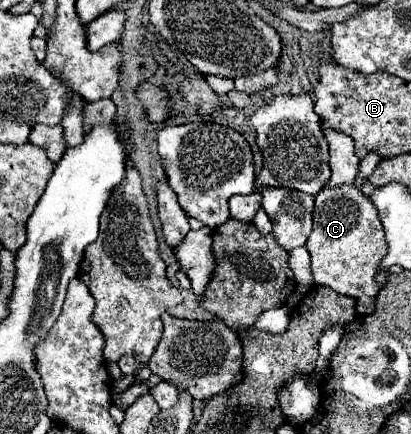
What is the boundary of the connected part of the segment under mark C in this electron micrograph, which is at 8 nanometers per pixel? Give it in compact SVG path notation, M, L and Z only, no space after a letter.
M325 186L315 196L313 232L305 246L311 252L315 284L329 286L335 292L353 298L377 296L379 284L375 274L377 264L387 254L387 242L373 202L357 186Z

